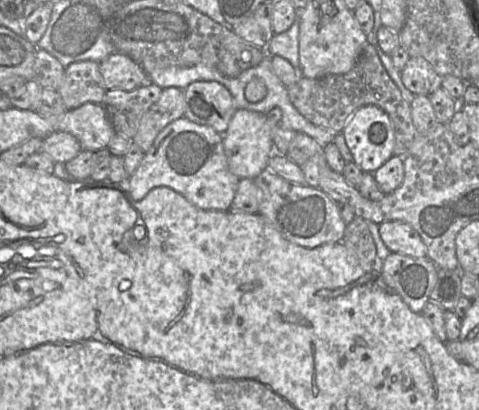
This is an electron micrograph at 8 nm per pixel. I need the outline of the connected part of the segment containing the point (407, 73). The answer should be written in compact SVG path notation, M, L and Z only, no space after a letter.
M411 56L400 71L404 86L415 95L430 95L441 87L442 77L432 65L422 57Z

